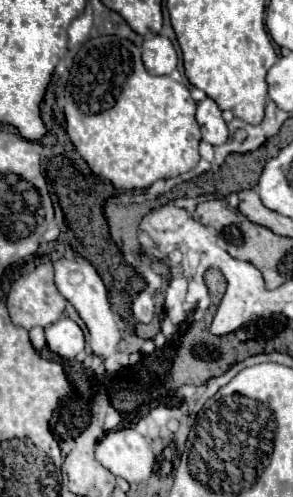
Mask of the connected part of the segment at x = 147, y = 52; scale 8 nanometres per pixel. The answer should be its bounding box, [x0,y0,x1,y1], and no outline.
[142,35,178,75]

